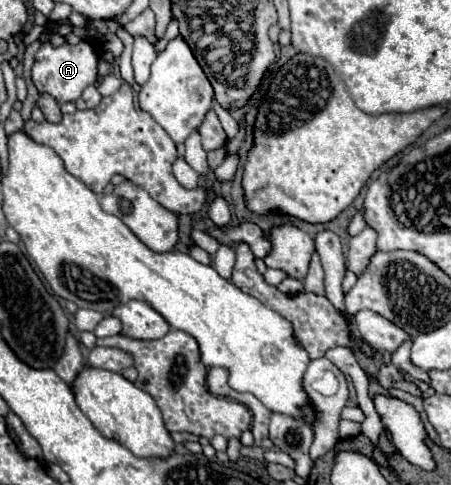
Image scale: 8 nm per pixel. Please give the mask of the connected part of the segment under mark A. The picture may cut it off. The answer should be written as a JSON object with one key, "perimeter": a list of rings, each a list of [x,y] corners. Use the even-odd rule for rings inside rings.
{"perimeter":[[[81,40],[77,46],[71,46],[65,42],[63,46],[57,46],[57,48],[51,46],[49,42],[43,42],[39,52],[35,54],[31,78],[33,78],[33,82],[41,94],[43,92],[51,94],[59,104],[75,102],[89,84],[95,84],[99,57],[97,50],[93,48],[93,43],[87,40]]]}

